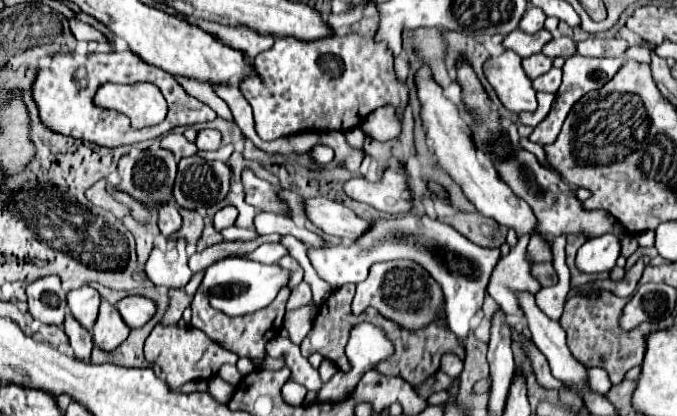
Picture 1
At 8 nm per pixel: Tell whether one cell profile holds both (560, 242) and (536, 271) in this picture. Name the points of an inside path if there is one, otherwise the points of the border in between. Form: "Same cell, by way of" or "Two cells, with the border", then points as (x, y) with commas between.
Two cells, with the border (541, 288), (549, 288), (558, 284), (558, 275), (552, 264), (552, 261)

